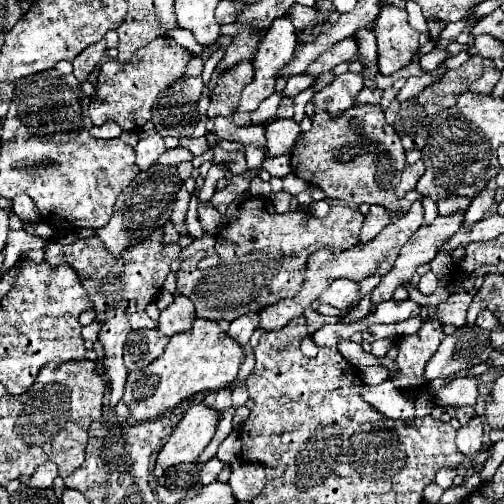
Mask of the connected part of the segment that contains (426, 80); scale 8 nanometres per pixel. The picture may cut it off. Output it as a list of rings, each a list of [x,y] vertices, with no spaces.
[[[444,63],[442,65],[438,65],[436,69],[432,69],[432,71],[426,71],[424,75],[420,75],[420,77],[410,77],[410,79],[406,79],[406,85],[398,91],[398,101],[402,103],[402,101],[406,101],[408,97],[414,97],[416,93],[420,93],[424,87],[428,87],[432,81],[434,81],[434,75],[440,71],[440,67],[444,67]]]

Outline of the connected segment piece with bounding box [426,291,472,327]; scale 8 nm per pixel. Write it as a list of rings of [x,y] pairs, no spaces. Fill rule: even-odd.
[[[462,291],[462,293],[452,293],[444,303],[436,307],[436,315],[428,315],[426,321],[440,321],[452,323],[456,327],[462,327],[466,323],[466,309],[472,303],[472,293]]]

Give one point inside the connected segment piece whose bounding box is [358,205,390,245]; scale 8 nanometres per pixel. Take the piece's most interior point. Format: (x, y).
(377, 218)

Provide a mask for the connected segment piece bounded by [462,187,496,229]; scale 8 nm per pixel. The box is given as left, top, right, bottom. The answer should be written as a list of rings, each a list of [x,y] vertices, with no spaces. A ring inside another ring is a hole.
[[[486,187],[480,195],[476,195],[472,199],[472,203],[470,203],[468,211],[466,211],[466,219],[462,223],[464,229],[470,229],[474,223],[478,223],[480,219],[484,219],[484,215],[490,211],[490,207],[494,203],[494,191],[496,191],[496,187],[490,187],[490,189]]]

